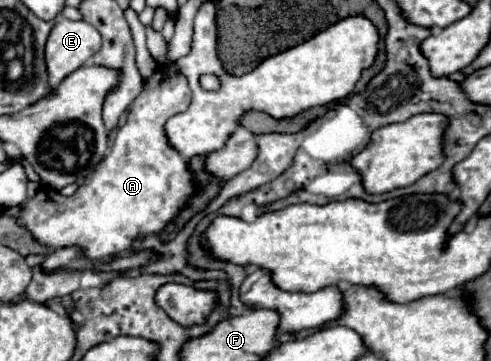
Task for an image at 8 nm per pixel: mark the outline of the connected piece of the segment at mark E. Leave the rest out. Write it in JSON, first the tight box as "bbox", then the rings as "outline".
{"bbox":[46,19,102,87],"outline":[[[56,19],[46,43],[46,65],[50,85],[58,87],[72,71],[82,67],[102,45],[102,35],[84,20]]]}

